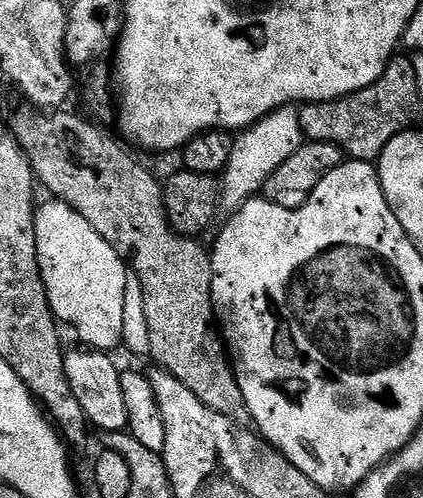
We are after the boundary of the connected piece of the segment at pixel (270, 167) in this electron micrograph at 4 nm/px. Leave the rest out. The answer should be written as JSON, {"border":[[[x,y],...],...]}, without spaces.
{"border":[[[296,108],[276,109],[271,115],[267,115],[262,121],[250,125],[234,140],[231,151],[231,163],[225,168],[223,174],[223,188],[221,190],[221,204],[229,211],[236,211],[252,201],[264,190],[267,179],[295,151],[303,144],[301,136],[301,124],[299,112]]]}

